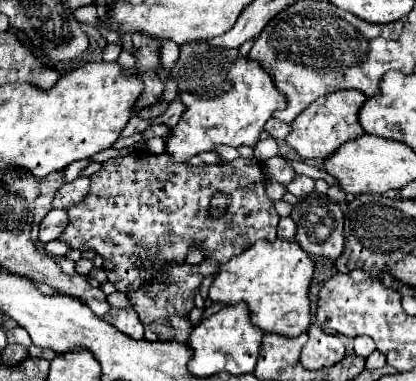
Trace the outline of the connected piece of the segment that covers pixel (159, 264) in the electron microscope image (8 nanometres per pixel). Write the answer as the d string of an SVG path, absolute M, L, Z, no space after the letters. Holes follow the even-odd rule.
M136 151L124 157L114 157L102 163L100 171L90 177L90 191L82 203L68 209L68 225L58 237L70 245L70 249L88 251L92 249L104 259L102 269L106 277L118 291L130 293L138 291L154 279L156 273L164 271L166 265L186 261L188 249L198 245L204 253L204 259L212 259L216 263L226 263L230 257L240 255L256 241L274 241L276 225L280 221L274 203L264 193L264 173L258 161L238 157L236 161L226 161L218 165L190 165L190 163L170 163L168 155L152 155L148 151ZM214 193L228 195L228 207L220 217L210 215Z

